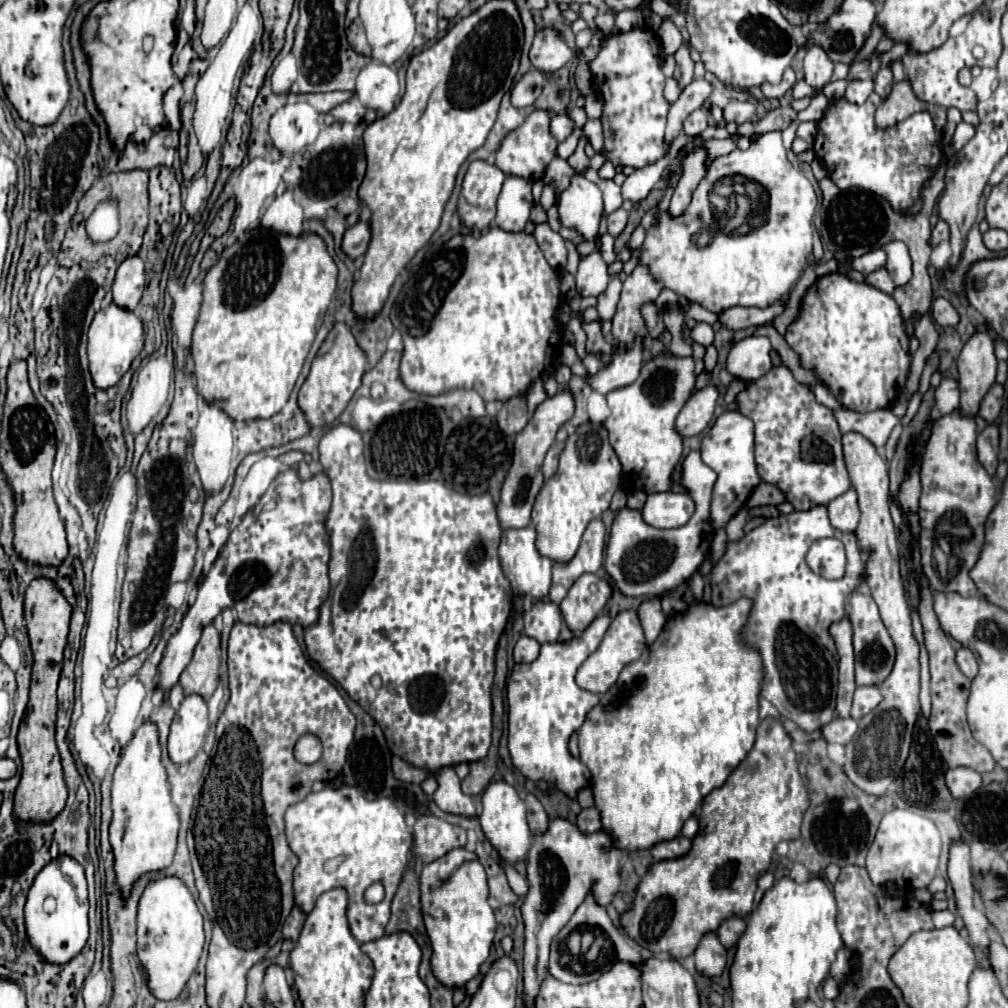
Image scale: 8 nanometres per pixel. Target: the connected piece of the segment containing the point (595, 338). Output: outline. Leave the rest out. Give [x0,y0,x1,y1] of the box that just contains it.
[582,322,612,354]

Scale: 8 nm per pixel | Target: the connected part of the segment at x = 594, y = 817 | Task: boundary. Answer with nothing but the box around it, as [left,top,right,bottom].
[576,806,600,834]

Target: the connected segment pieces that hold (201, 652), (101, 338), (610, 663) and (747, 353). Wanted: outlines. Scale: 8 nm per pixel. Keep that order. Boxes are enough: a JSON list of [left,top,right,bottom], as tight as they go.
[[180,624,220,698],[88,302,144,388],[576,610,646,694],[726,336,770,382]]

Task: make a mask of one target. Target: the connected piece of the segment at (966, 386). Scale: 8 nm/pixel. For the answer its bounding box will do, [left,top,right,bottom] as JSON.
[958,332,996,416]

